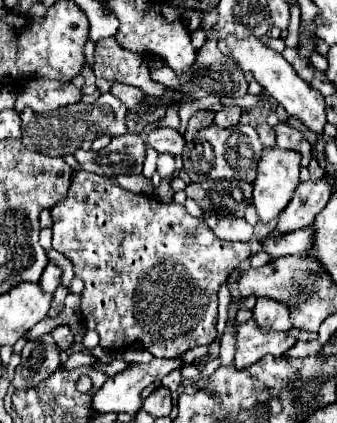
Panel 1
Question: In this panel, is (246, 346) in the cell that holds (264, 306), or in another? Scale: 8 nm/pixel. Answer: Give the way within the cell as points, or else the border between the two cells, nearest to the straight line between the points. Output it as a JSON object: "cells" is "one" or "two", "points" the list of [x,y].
{"cells":"two","points":[[252,319],[255,319],[255,322],[257,322],[257,324],[261,328],[264,328],[266,331],[288,332]]}

